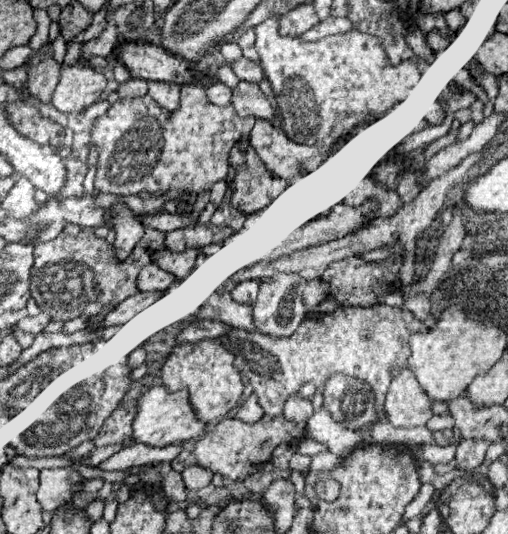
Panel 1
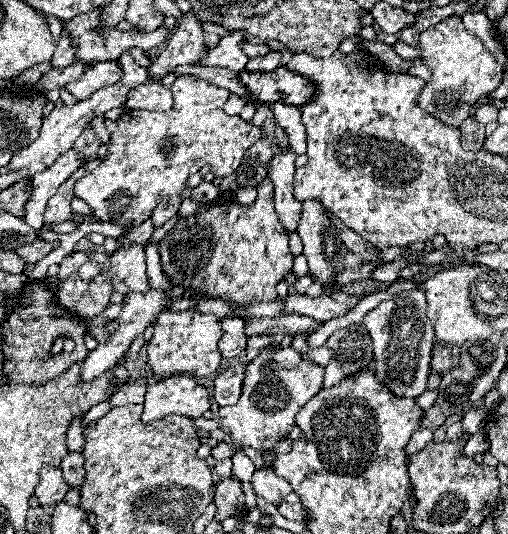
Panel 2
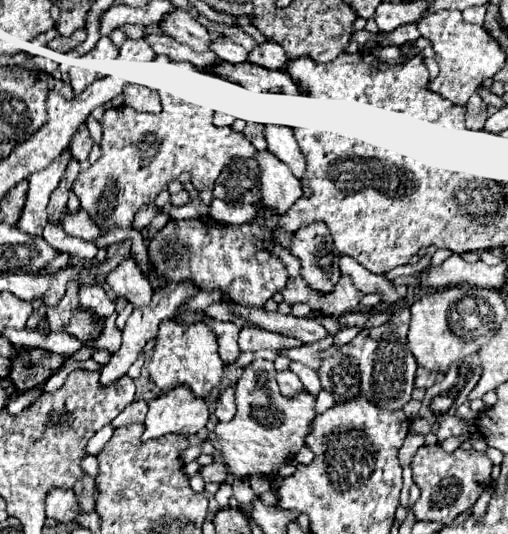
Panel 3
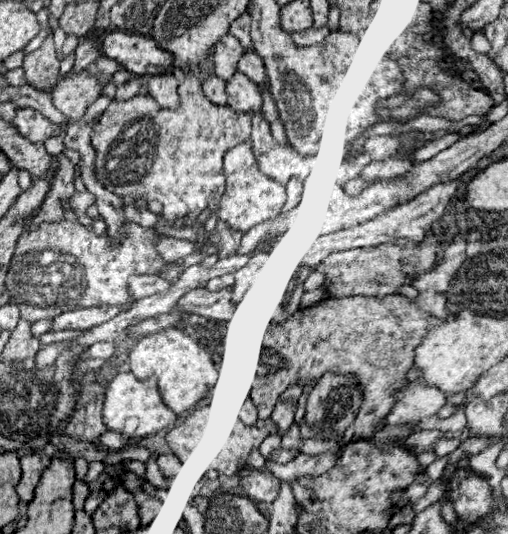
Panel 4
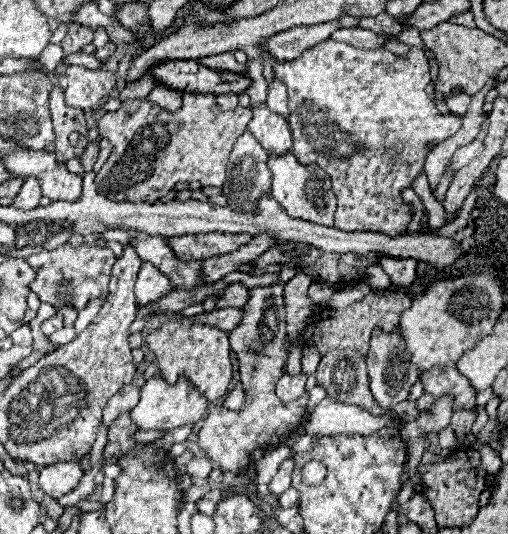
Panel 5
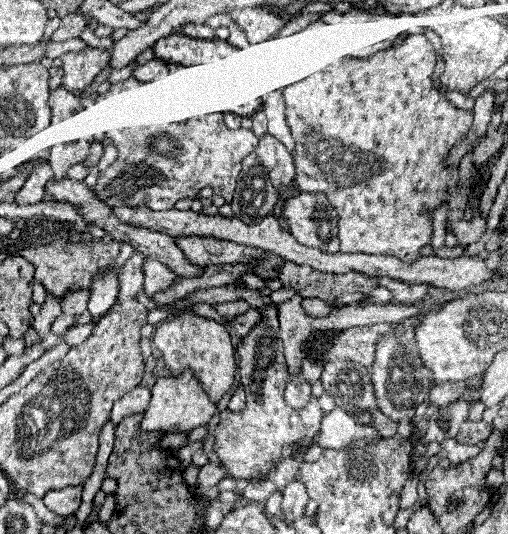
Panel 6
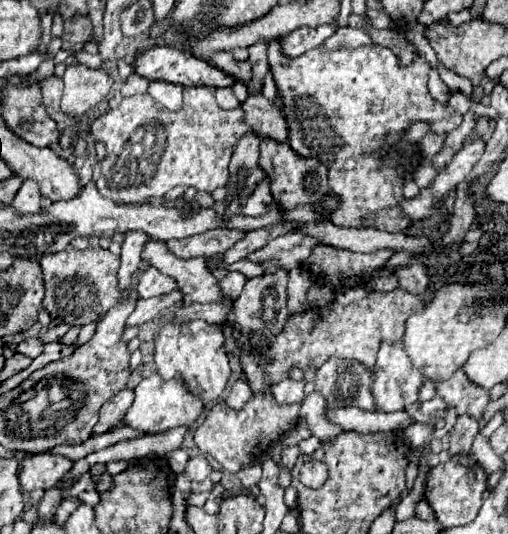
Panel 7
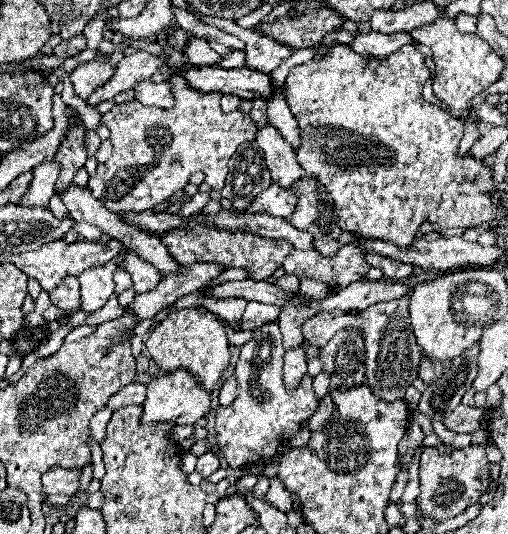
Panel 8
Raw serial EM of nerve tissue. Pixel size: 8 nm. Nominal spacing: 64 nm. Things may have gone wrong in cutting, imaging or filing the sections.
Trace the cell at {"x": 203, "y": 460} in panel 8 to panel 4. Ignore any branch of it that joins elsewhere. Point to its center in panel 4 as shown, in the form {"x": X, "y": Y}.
{"x": 171, "y": 466}

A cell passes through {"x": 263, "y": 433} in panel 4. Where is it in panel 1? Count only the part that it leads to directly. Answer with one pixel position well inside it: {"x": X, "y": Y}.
{"x": 234, "y": 449}

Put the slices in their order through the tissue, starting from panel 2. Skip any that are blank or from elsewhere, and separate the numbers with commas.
2, 3, 8, 6, 5, 7, 1, 4

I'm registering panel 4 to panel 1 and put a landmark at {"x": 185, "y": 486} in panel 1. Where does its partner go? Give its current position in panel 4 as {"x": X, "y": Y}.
{"x": 165, "y": 472}

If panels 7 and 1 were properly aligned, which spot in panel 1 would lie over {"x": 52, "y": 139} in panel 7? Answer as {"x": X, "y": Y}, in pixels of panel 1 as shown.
{"x": 47, "y": 135}

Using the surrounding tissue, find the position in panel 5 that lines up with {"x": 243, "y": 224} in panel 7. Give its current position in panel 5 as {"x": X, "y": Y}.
{"x": 246, "y": 225}

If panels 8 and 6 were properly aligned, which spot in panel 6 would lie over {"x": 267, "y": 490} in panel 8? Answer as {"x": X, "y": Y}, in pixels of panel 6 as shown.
{"x": 282, "y": 500}

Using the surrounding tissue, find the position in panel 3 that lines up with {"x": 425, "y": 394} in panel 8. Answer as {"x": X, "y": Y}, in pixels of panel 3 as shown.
{"x": 422, "y": 405}

